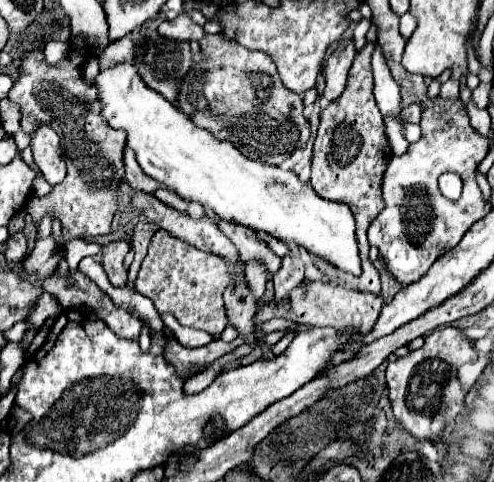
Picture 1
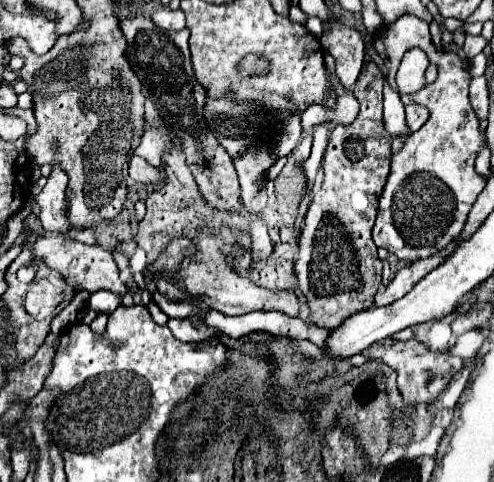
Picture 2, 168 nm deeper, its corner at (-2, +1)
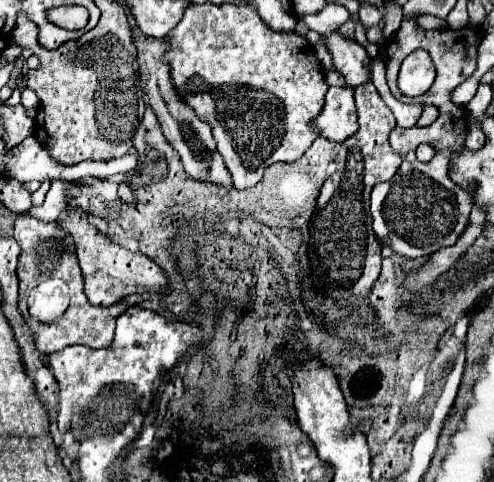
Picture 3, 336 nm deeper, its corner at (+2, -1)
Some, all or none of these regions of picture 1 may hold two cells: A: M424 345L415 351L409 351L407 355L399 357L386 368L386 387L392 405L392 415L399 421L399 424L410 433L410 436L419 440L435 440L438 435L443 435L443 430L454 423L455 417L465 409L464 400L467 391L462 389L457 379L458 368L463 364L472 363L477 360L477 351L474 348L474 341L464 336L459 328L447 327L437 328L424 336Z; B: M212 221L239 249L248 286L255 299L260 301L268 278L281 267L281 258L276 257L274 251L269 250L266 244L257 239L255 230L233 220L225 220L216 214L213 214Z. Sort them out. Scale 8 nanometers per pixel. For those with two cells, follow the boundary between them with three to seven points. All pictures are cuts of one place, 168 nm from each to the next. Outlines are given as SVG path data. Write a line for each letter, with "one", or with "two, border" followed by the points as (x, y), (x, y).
A: one
B: two, border (244, 262), (257, 259), (270, 275)

